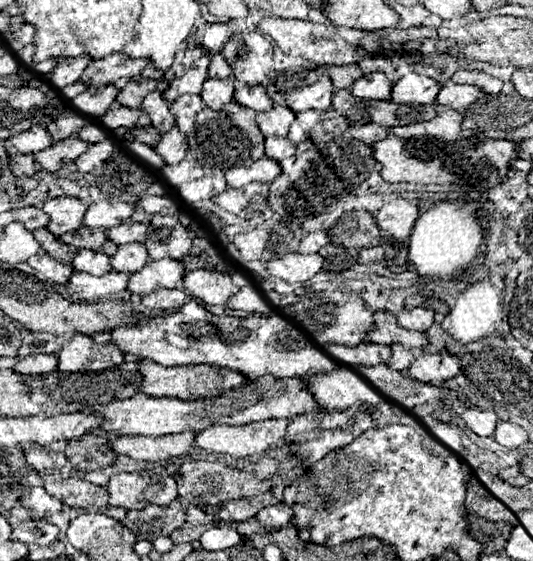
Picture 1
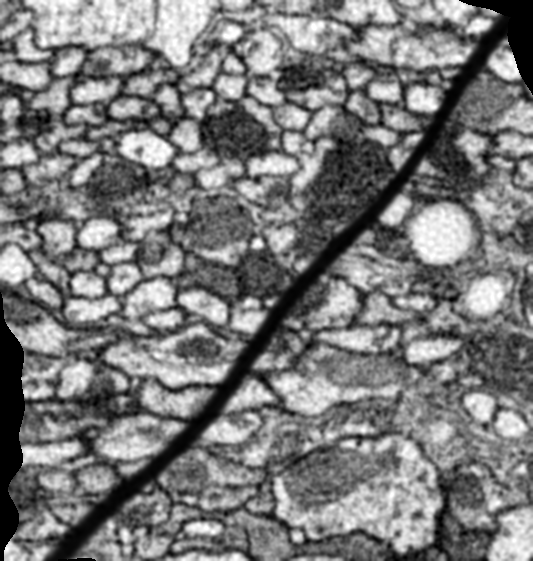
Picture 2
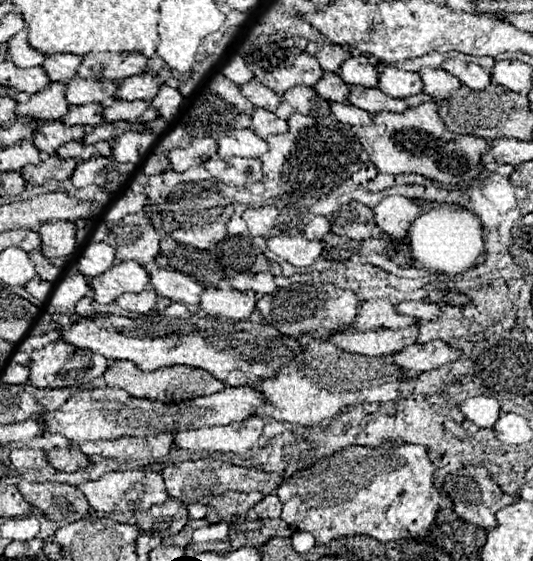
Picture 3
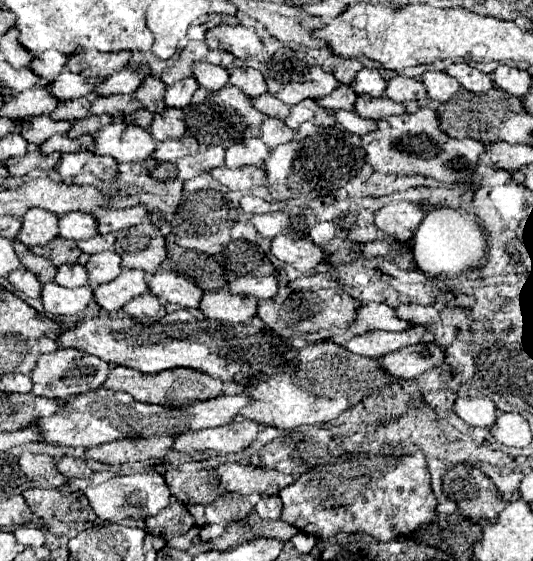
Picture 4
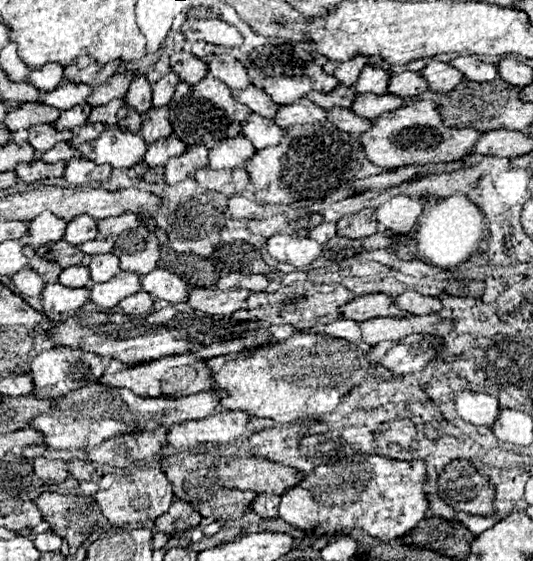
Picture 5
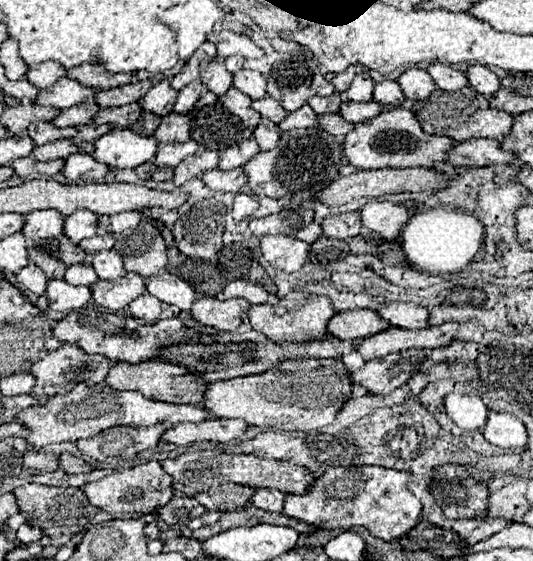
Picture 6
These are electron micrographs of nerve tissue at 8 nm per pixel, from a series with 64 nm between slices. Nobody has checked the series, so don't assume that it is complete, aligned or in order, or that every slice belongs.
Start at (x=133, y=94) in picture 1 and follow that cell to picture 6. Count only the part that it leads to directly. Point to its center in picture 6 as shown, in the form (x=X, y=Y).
(x=134, y=92)

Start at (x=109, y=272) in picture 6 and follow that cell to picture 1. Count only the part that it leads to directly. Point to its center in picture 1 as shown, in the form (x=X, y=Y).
(x=132, y=257)

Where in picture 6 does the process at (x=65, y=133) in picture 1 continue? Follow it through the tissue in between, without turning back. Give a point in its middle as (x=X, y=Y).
(x=42, y=133)

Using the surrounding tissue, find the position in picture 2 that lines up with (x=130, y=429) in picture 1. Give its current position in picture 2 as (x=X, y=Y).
(x=143, y=452)

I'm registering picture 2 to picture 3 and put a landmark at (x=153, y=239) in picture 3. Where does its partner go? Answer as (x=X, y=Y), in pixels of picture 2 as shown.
(x=174, y=256)

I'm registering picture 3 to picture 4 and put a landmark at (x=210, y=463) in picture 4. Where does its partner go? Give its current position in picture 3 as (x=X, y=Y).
(x=207, y=460)

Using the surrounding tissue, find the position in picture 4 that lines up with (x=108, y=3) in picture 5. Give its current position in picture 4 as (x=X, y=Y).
(x=112, y=0)

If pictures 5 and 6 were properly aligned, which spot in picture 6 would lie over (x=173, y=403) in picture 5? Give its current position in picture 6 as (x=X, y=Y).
(x=181, y=407)

